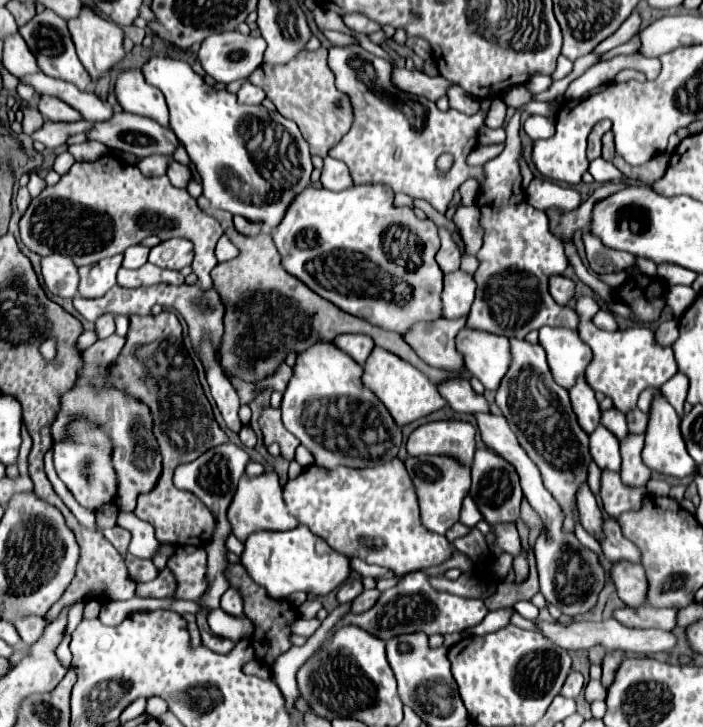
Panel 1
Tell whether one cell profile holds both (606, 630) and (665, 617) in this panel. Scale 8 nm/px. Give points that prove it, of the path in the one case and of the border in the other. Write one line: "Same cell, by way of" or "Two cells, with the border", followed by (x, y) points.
Two cells, with the border (609, 615), (618, 620), (620, 624), (625, 624), (630, 628), (655, 628), (663, 631), (672, 631)

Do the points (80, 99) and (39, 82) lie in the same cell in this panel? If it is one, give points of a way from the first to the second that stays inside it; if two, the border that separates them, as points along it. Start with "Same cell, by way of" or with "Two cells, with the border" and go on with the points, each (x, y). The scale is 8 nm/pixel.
Same cell, by way of (59, 92)

